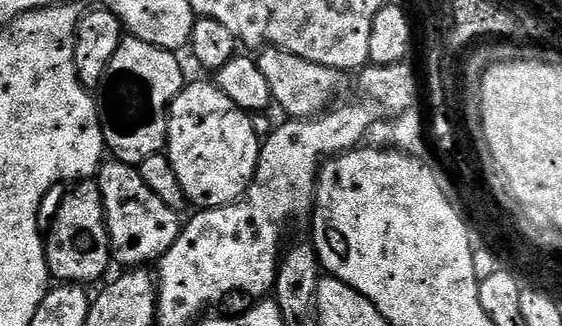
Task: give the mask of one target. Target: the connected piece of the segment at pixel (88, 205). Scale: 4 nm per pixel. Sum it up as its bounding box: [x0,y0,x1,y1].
[45,182,113,286]

